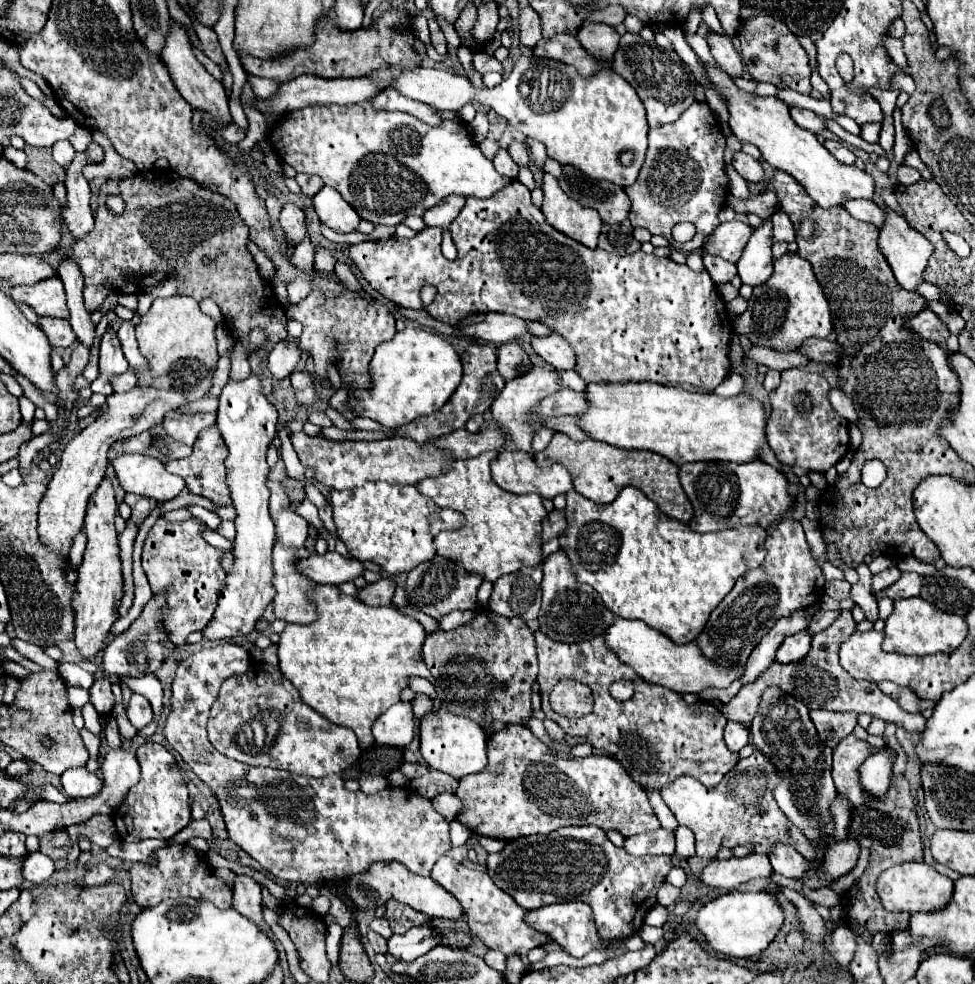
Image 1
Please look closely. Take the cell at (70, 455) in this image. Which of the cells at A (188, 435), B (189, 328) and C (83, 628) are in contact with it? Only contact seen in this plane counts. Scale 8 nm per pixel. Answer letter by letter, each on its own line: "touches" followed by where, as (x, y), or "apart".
A: touches (166, 413)
B: touches (165, 389)
C: touches (89, 498)

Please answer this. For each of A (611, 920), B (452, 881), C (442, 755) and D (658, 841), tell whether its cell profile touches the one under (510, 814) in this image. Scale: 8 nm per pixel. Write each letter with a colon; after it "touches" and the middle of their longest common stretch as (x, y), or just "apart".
A: touches (558, 828)
B: apart
C: touches (487, 761)
D: touches (643, 832)

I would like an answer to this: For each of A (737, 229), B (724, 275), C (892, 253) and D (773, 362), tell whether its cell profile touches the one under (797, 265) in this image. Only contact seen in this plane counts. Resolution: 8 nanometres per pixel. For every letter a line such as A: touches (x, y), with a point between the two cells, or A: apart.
A: apart
B: apart
C: apart
D: touches (774, 349)

